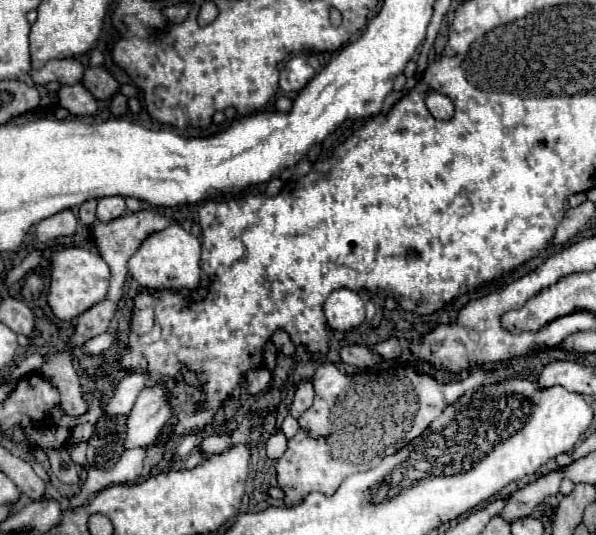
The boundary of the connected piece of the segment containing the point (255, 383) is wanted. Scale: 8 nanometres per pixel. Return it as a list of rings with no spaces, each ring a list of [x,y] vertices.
[[[259,369],[259,371],[249,371],[249,373],[247,373],[245,385],[247,385],[247,389],[249,389],[251,393],[259,393],[259,391],[267,389],[269,381],[271,381],[271,373],[269,373],[267,369]]]

